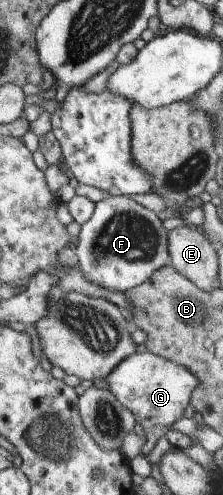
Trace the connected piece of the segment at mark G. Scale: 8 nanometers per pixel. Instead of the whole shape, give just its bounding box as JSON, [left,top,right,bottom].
[101,351,199,455]

